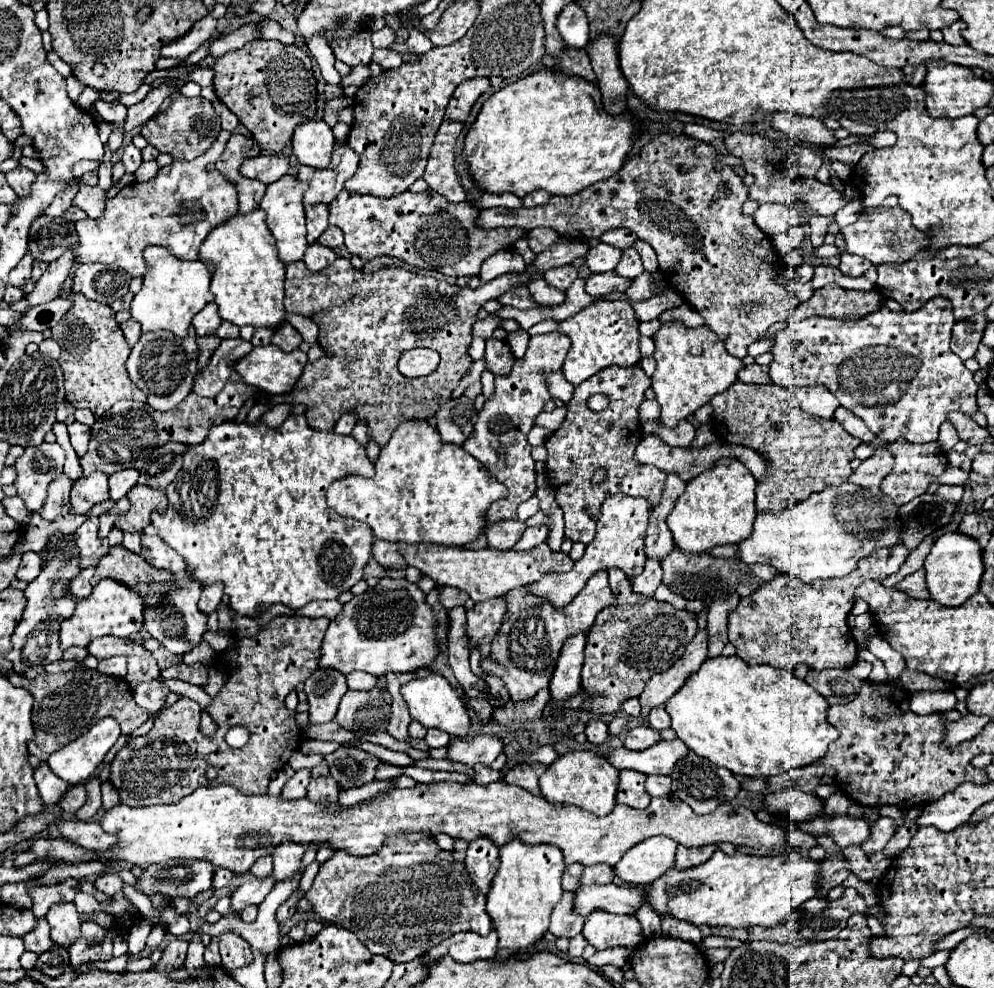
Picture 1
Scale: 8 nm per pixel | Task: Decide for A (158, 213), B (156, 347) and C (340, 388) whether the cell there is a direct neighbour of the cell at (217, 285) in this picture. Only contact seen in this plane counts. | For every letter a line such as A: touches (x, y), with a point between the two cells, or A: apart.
A: touches (210, 233)
B: apart
C: touches (284, 290)

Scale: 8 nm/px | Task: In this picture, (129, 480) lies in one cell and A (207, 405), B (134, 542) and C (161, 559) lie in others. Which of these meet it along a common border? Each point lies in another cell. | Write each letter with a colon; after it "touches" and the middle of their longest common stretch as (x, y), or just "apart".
A: touches (124, 468)
B: apart
C: apart

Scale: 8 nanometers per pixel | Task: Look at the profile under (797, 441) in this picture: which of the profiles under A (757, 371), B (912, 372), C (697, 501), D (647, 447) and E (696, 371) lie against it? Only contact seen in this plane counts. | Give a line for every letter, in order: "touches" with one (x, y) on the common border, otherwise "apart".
A: touches (753, 383)
B: touches (780, 385)
C: touches (755, 498)
D: touches (749, 449)
E: touches (722, 391)

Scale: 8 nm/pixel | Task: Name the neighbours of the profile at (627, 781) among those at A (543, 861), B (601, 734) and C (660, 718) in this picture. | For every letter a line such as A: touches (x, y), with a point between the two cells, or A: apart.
A: apart
B: apart
C: apart

